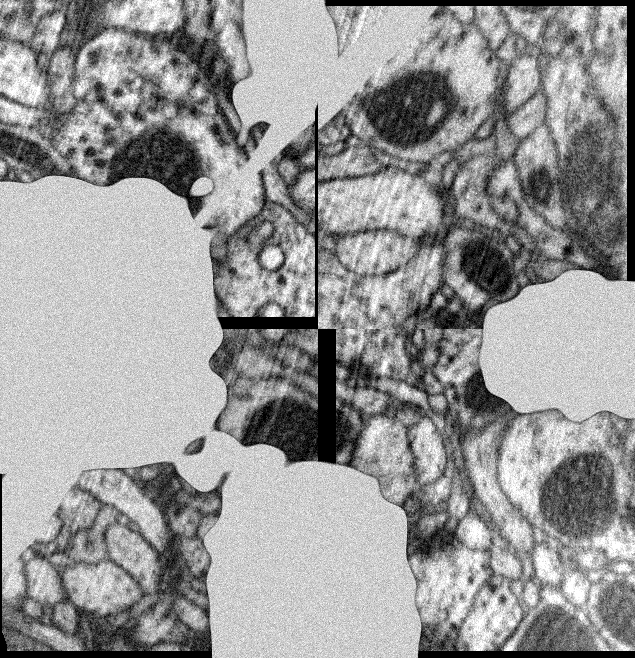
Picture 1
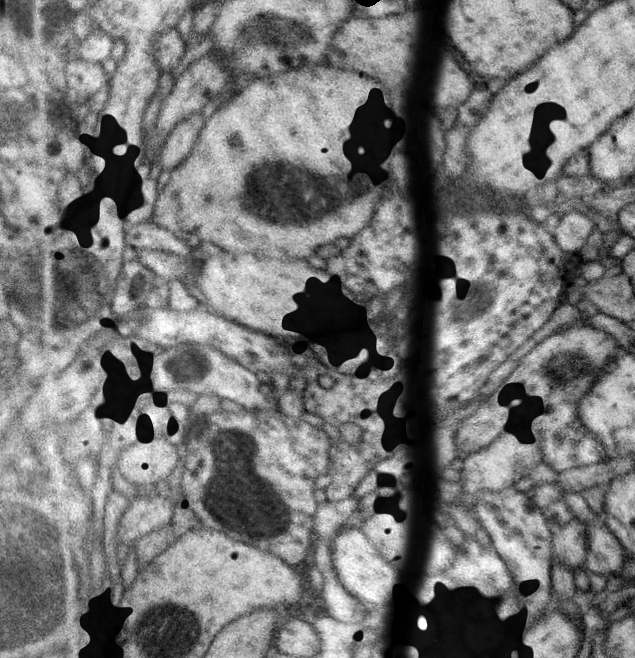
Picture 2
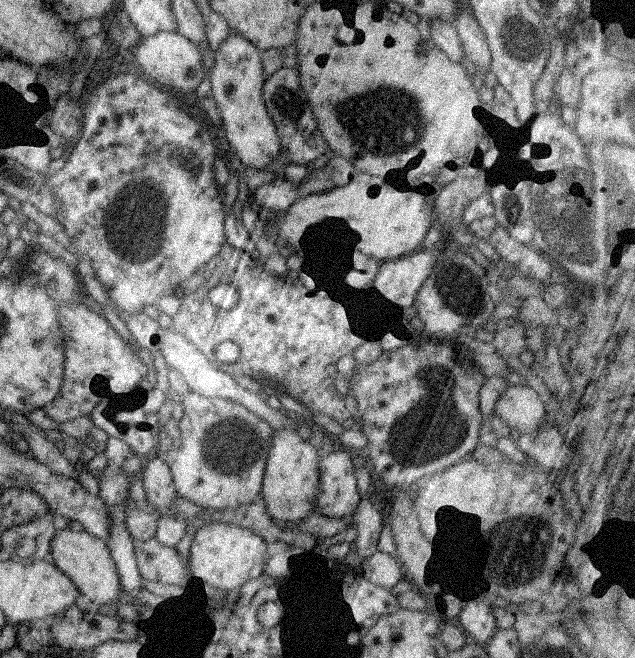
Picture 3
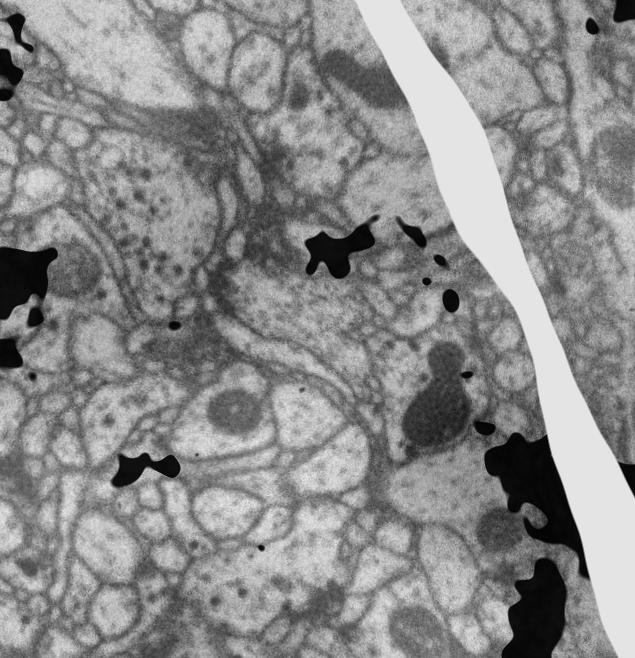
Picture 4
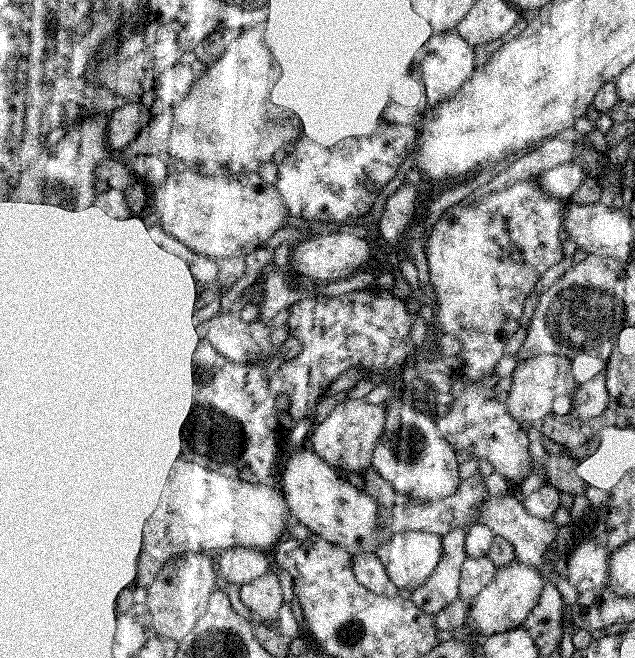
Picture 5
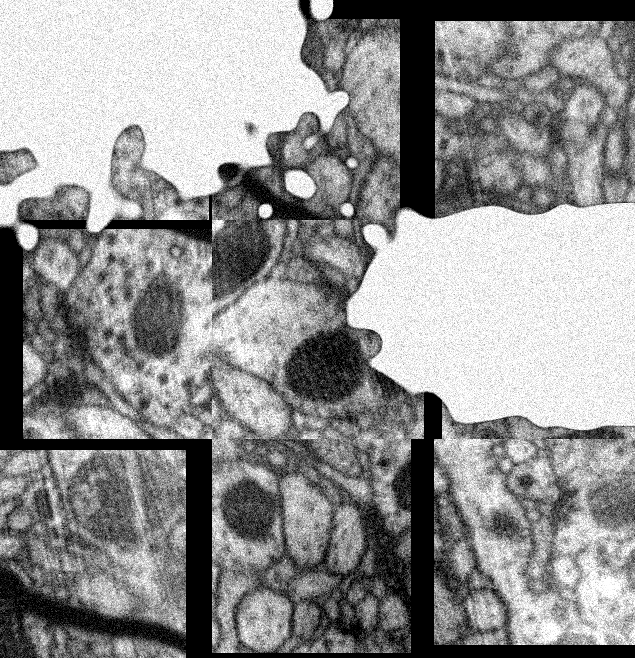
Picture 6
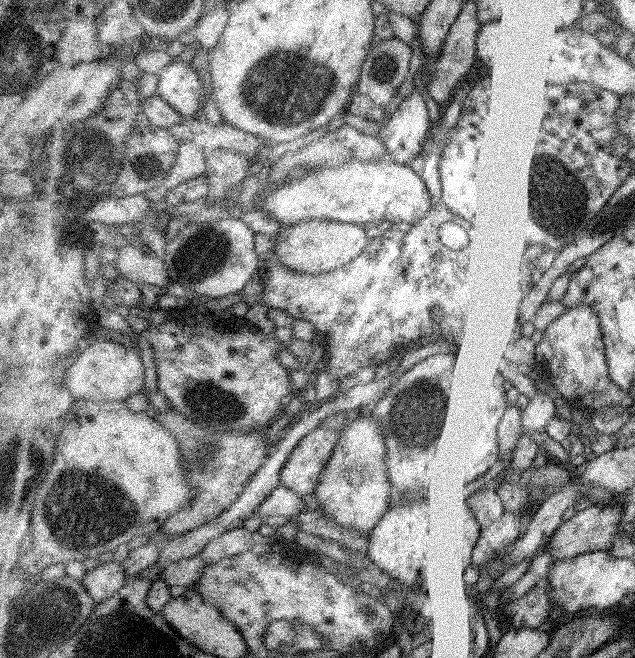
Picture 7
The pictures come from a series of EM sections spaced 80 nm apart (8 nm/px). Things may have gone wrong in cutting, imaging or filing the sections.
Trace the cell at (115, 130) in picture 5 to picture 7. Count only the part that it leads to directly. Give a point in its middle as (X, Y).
(179, 88)

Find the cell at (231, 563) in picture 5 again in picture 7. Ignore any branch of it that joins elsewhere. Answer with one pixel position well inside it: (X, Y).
(235, 541)

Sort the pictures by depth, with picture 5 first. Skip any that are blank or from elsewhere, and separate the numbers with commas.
5, 4, 2, 6, 3, 1, 7

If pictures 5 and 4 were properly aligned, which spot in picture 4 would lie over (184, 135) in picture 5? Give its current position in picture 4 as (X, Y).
(499, 87)

